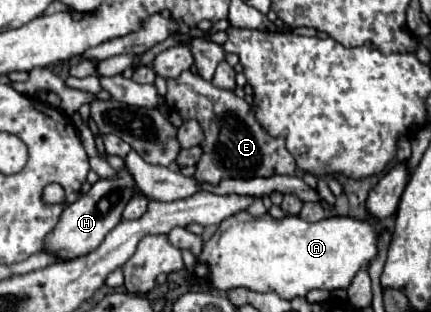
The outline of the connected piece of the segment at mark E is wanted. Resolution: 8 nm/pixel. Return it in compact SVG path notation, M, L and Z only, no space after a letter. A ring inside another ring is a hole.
M183 71L177 79L167 79L167 97L165 103L171 111L177 111L183 121L195 119L205 139L201 143L203 155L197 161L197 169L193 179L197 183L219 183L223 179L253 179L253 177L269 177L269 175L293 175L295 159L285 149L285 141L271 137L255 119L251 105L237 97L233 91L219 89L211 81L201 79L191 71Z

